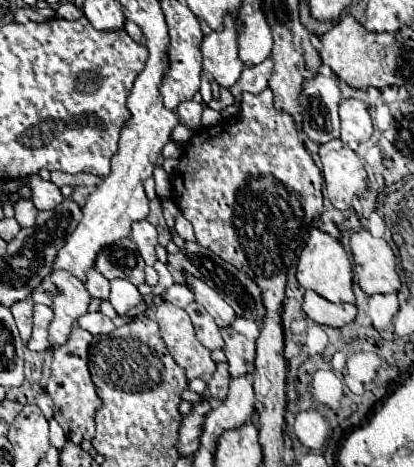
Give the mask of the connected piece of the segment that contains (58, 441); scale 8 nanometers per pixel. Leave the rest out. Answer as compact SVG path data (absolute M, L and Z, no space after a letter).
M51 418L49 424L51 424L51 444L53 444L57 450L61 450L67 438L65 438L65 434L63 434L63 430L61 430L61 426L57 424L55 418Z

